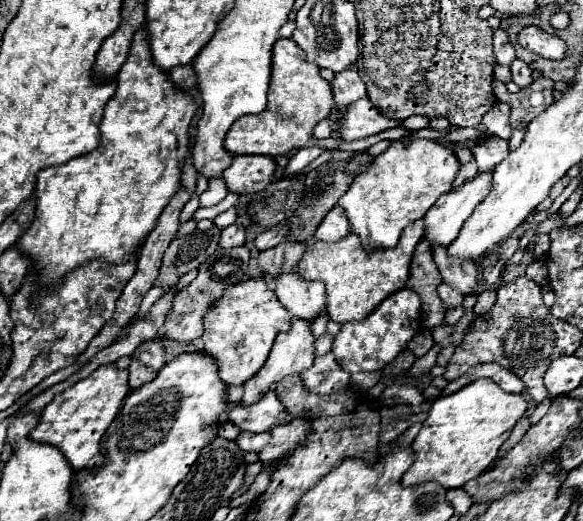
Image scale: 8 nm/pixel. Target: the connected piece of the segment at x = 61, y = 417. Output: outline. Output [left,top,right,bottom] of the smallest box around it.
[29,364,131,470]

